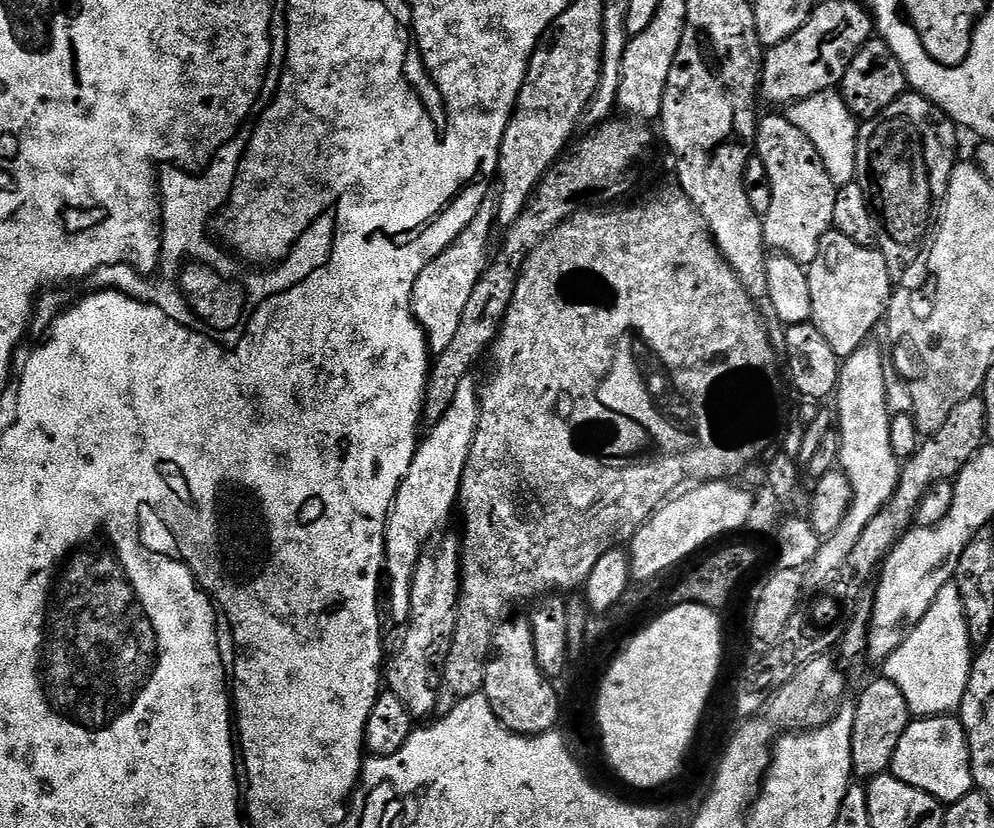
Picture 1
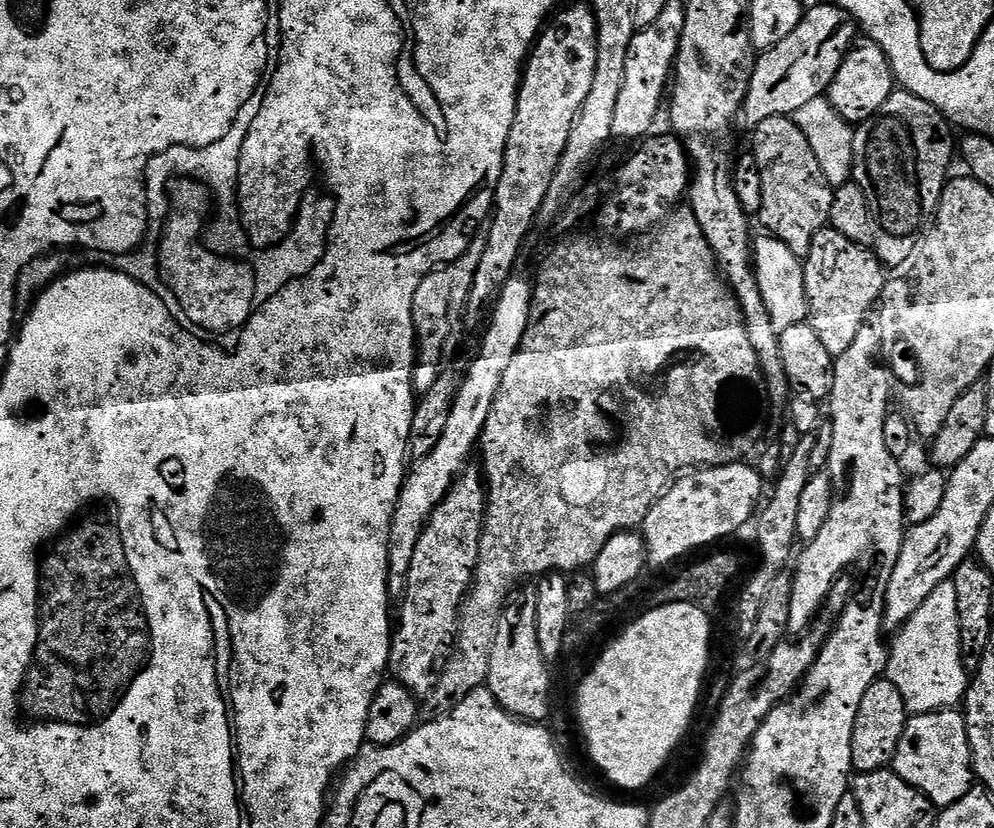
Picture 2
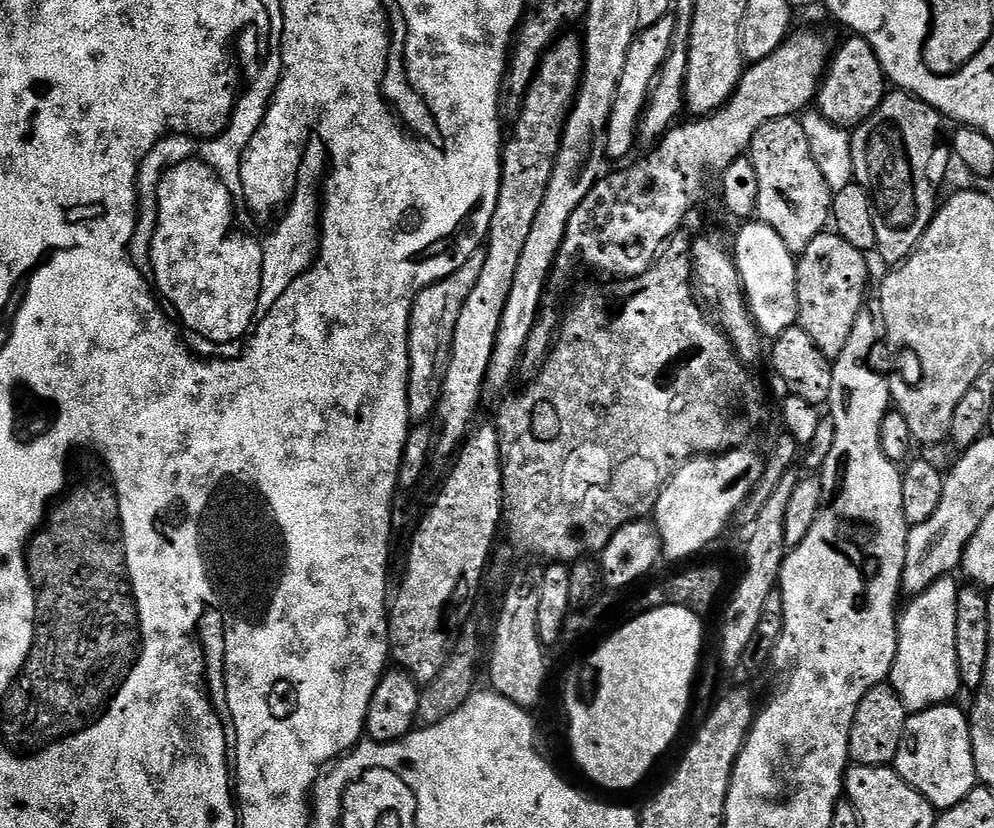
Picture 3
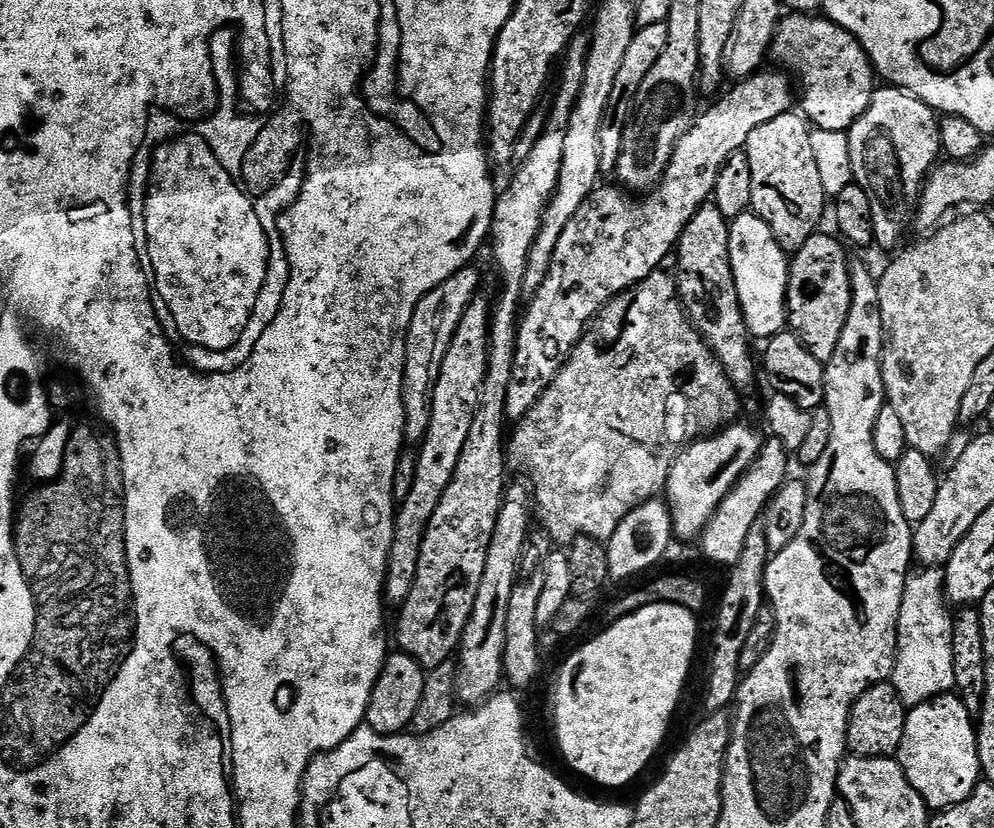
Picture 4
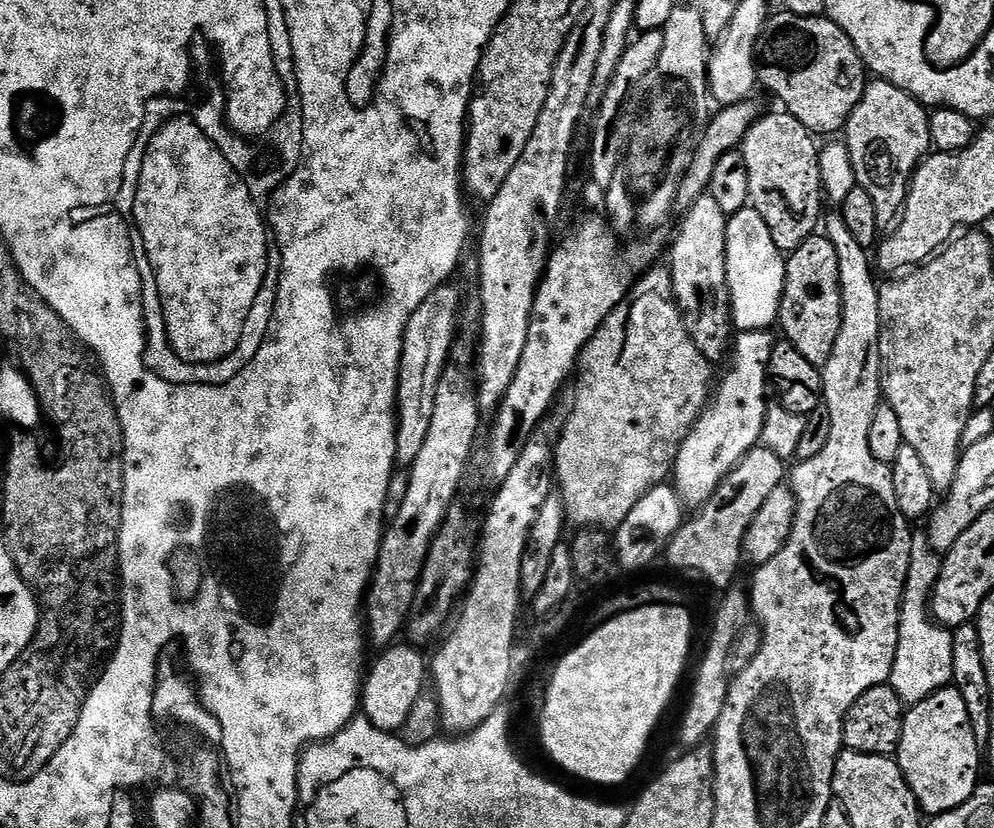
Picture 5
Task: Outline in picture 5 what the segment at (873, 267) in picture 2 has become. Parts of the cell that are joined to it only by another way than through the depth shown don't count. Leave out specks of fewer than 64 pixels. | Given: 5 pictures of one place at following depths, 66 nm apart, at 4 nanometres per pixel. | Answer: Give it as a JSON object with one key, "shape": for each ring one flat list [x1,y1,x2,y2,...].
{"shape":[[817,234,806,238,798,250,787,257,784,265,784,293,780,299,778,328,784,331,783,339,810,362,810,366,823,369,834,354,838,330,842,330,842,290,838,274,838,250,827,235]]}

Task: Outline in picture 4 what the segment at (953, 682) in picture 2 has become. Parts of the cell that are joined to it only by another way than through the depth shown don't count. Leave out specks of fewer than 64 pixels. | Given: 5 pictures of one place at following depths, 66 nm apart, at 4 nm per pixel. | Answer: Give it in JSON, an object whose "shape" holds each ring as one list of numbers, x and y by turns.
{"shape":[[928,566,920,571,924,572,908,577,896,623,896,669,892,671,890,682,898,690,900,701,905,706,915,706,935,696,951,693,956,686,952,653,953,617,948,616,945,569]]}

